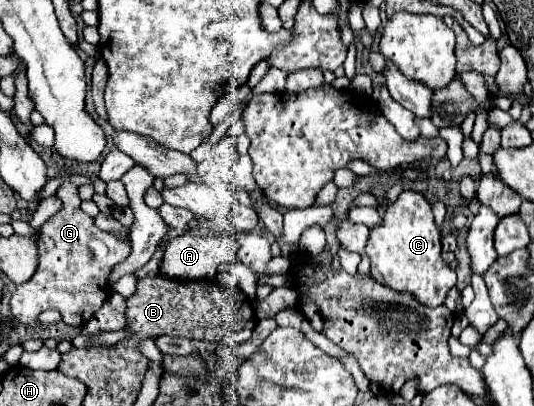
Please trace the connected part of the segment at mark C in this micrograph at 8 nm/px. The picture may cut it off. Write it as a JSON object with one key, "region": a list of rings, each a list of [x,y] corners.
{"region":[[[402,192],[384,212],[384,224],[370,230],[366,254],[370,256],[370,276],[376,282],[396,290],[408,292],[424,306],[444,304],[448,292],[456,286],[456,272],[440,256],[440,232],[434,224],[430,202],[416,192]]]}

